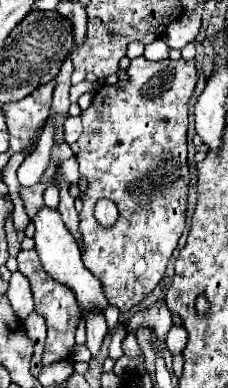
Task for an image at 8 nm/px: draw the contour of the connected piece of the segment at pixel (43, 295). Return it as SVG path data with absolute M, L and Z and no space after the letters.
M22 250L18 256L18 268L20 272L30 280L32 286L32 294L34 294L34 304L36 304L36 312L40 312L46 322L48 322L48 338L46 338L46 348L44 348L44 356L42 356L42 364L52 364L64 358L70 358L70 354L74 352L74 332L78 322L82 320L82 310L78 306L76 294L70 292L68 286L52 280L38 258L36 250Z

